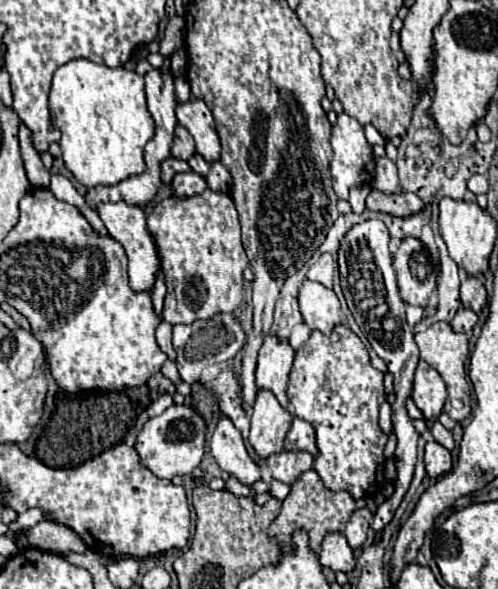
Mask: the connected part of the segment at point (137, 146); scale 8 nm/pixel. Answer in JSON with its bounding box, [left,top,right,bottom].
[48,58,154,188]

